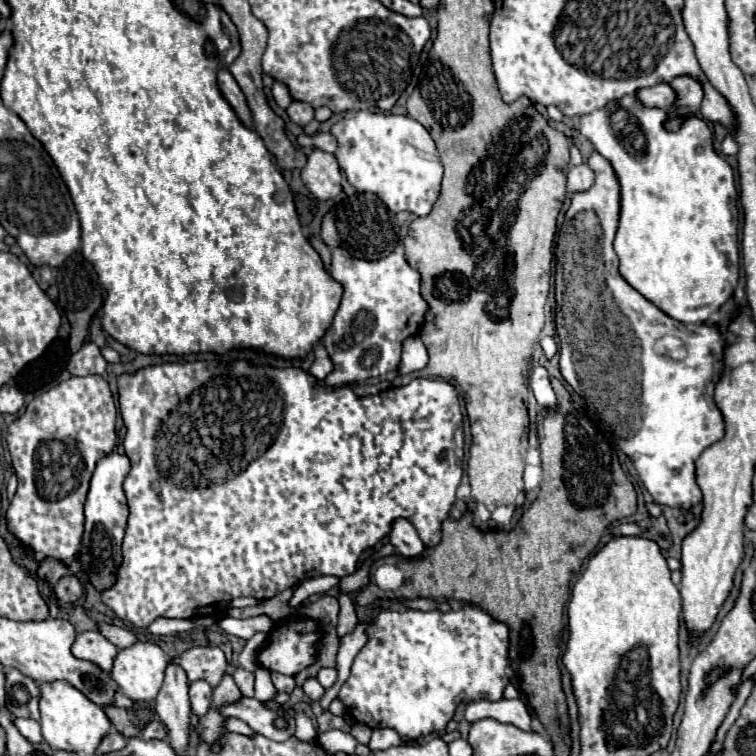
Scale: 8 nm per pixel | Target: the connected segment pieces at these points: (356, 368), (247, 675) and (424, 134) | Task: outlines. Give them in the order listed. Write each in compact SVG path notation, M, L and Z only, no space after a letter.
M334 248L330 274L344 286L344 296L334 324L322 340L334 362L334 372L326 378L326 384L344 386L394 370L400 362L402 342L420 332L430 310L420 294L420 272L412 268L400 252L376 262L366 262L352 258L344 248Z
M236 668L234 682L244 696L254 696L254 674L252 672L248 672L244 668Z
M358 112L352 118L342 118L338 120L332 130L334 138L338 140L338 150L336 158L340 168L344 170L348 182L358 190L358 192L372 192L376 194L392 212L412 212L416 216L426 216L434 202L438 200L440 194L440 182L442 182L442 162L438 158L434 140L430 138L428 130L416 122L410 116L398 116L390 112Z

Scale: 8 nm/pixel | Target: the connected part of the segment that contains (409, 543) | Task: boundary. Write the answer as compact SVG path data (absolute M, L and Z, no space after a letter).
M396 518L392 522L392 530L388 534L396 553L406 558L417 557L425 550L416 528L406 518Z

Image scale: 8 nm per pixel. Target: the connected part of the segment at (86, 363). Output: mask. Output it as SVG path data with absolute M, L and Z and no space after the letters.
M84 342L82 348L73 354L68 362L68 372L72 376L88 376L88 374L104 374L106 360L100 348L94 342Z

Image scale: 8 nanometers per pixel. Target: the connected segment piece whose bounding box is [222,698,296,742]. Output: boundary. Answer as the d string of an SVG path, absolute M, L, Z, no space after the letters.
M242 698L230 706L224 706L222 714L228 718L244 720L256 734L276 742L292 738L296 730L296 720L290 710L268 710L256 698Z

